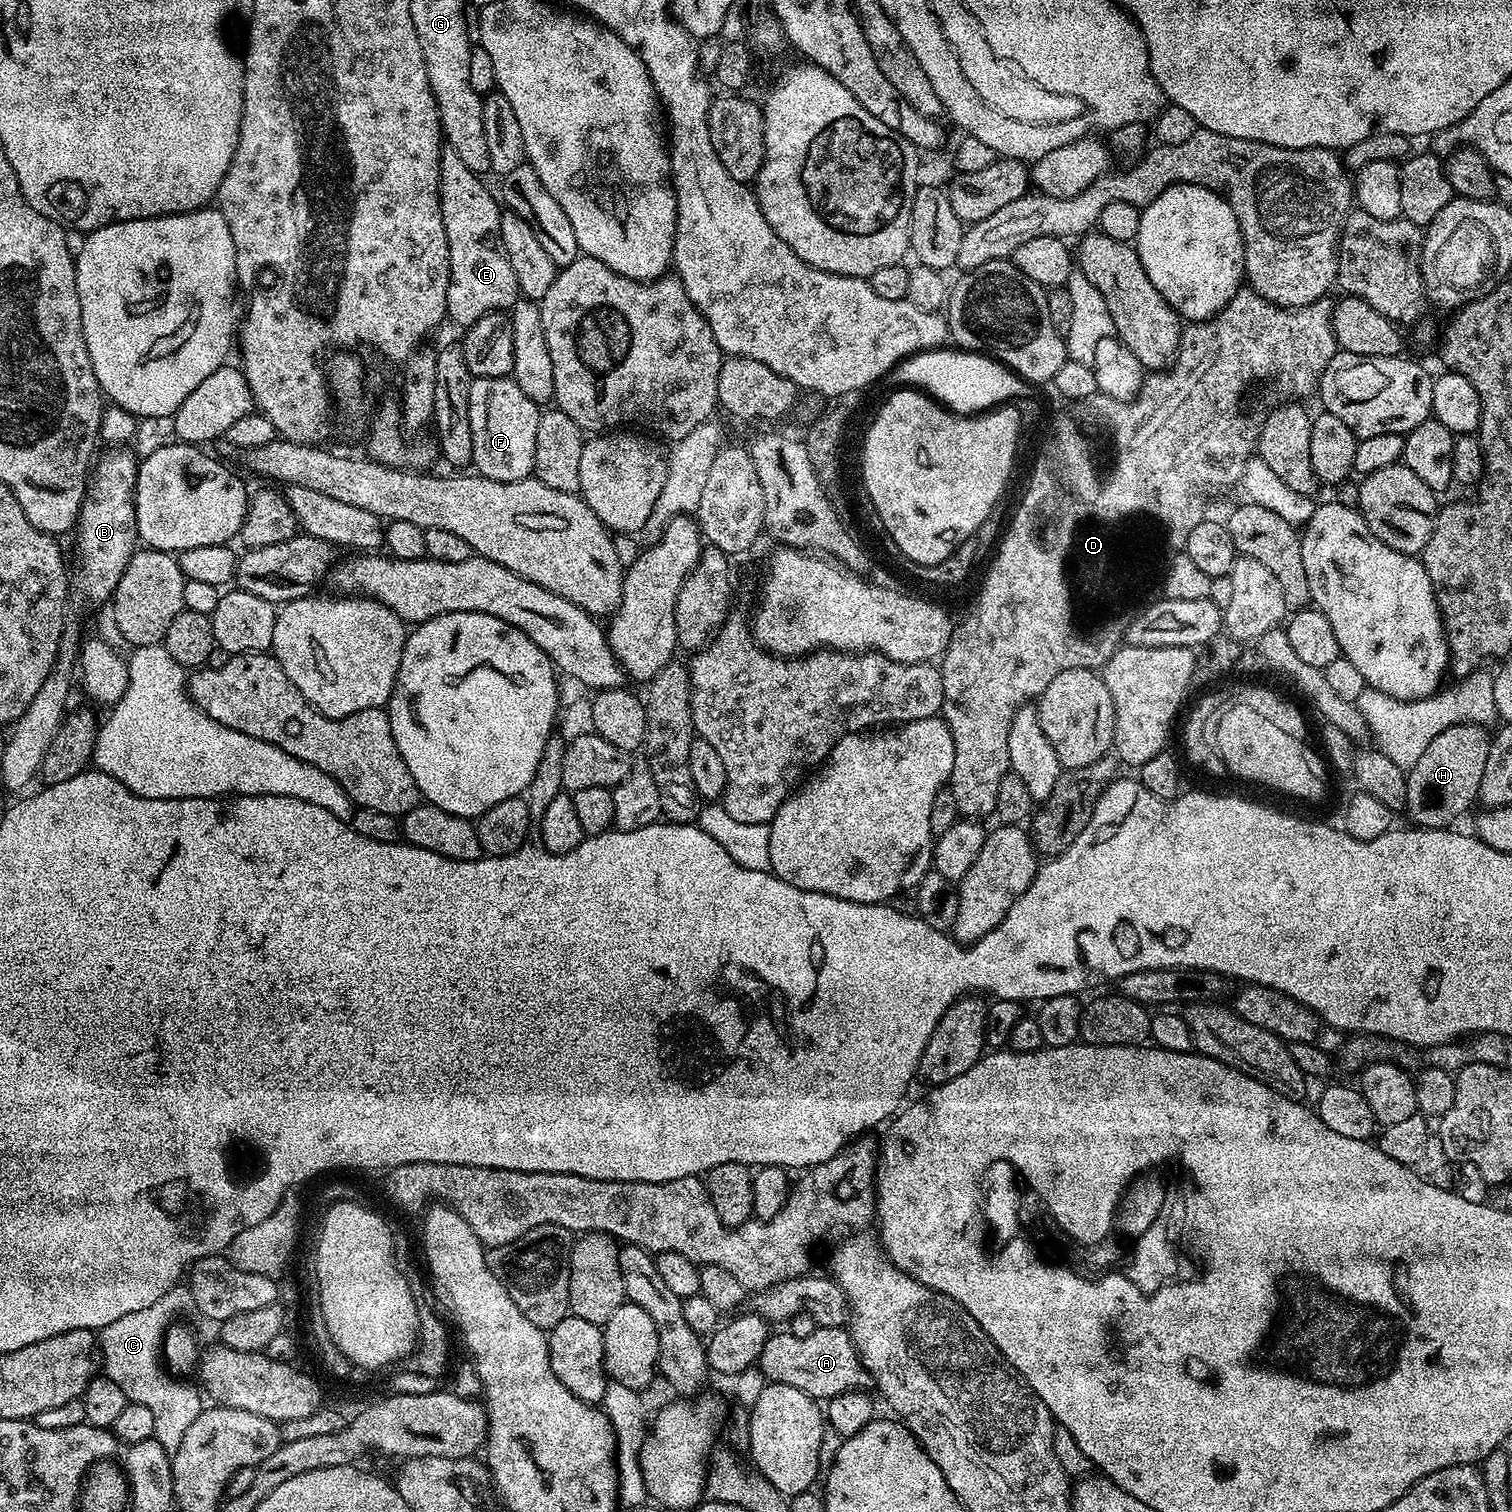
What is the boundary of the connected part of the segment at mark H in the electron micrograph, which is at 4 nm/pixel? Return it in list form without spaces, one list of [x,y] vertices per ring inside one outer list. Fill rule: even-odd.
[[[1459,724],[1442,730],[1430,746],[1426,746],[1422,758],[1407,769],[1408,804],[1406,816],[1417,829],[1446,828],[1473,803],[1477,803],[1482,786],[1482,770],[1486,770],[1486,754],[1490,732],[1482,724]]]

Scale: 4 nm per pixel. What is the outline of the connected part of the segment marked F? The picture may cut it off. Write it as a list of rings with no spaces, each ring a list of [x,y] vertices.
[[[475,378],[470,386],[470,438],[472,439],[471,467],[479,475],[494,482],[518,482],[533,475],[534,446],[538,442],[538,422],[541,409],[522,390],[516,381],[502,378]]]

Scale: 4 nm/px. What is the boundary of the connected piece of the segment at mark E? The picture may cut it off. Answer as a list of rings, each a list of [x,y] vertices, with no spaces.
[[[445,147],[440,154],[440,209],[442,210],[442,222],[446,226],[446,238],[448,239],[448,249],[450,250],[450,278],[448,279],[448,289],[446,290],[446,306],[448,307],[447,319],[449,321],[453,320],[454,323],[460,324],[459,326],[467,326],[469,324],[473,324],[474,322],[478,322],[478,318],[482,318],[486,314],[490,314],[491,312],[504,312],[505,310],[511,309],[512,305],[516,303],[518,297],[520,296],[520,287],[518,286],[518,282],[514,278],[514,269],[510,266],[510,258],[506,258],[506,246],[502,246],[502,234],[500,233],[500,214],[502,211],[501,205],[498,203],[496,205],[496,200],[492,197],[492,192],[487,188],[486,185],[483,184],[481,177],[470,170],[470,167],[466,166],[464,162],[462,162],[461,158],[458,158],[458,154],[454,154],[454,150],[449,147]]]

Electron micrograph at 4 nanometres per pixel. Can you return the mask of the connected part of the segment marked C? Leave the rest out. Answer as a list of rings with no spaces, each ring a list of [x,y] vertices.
[[[187,1287],[171,1288],[154,1306],[146,1310],[134,1310],[134,1314],[122,1314],[110,1326],[99,1329],[98,1356],[102,1361],[103,1375],[109,1376],[126,1394],[129,1402],[148,1407],[154,1414],[154,1438],[169,1450],[175,1450],[182,1442],[186,1430],[202,1410],[202,1392],[195,1383],[183,1384],[183,1379],[173,1378],[162,1363],[164,1336],[173,1327],[180,1311],[196,1312],[196,1304]]]

